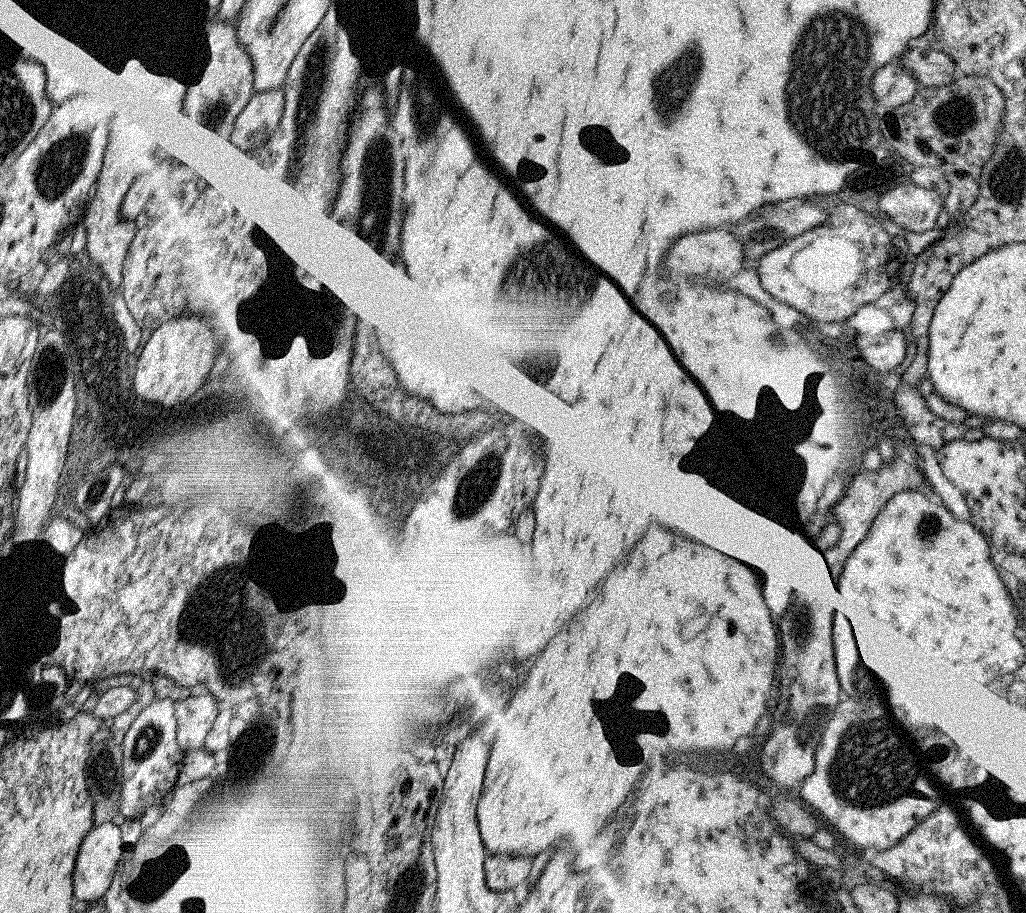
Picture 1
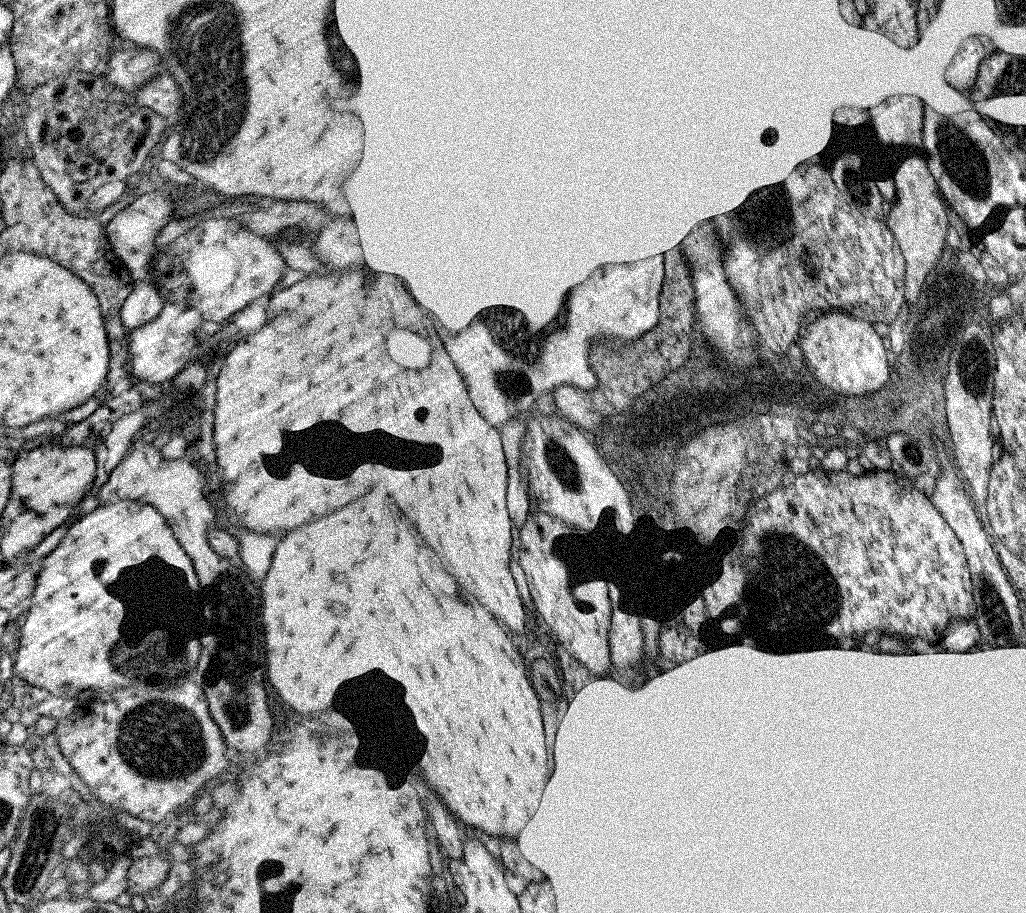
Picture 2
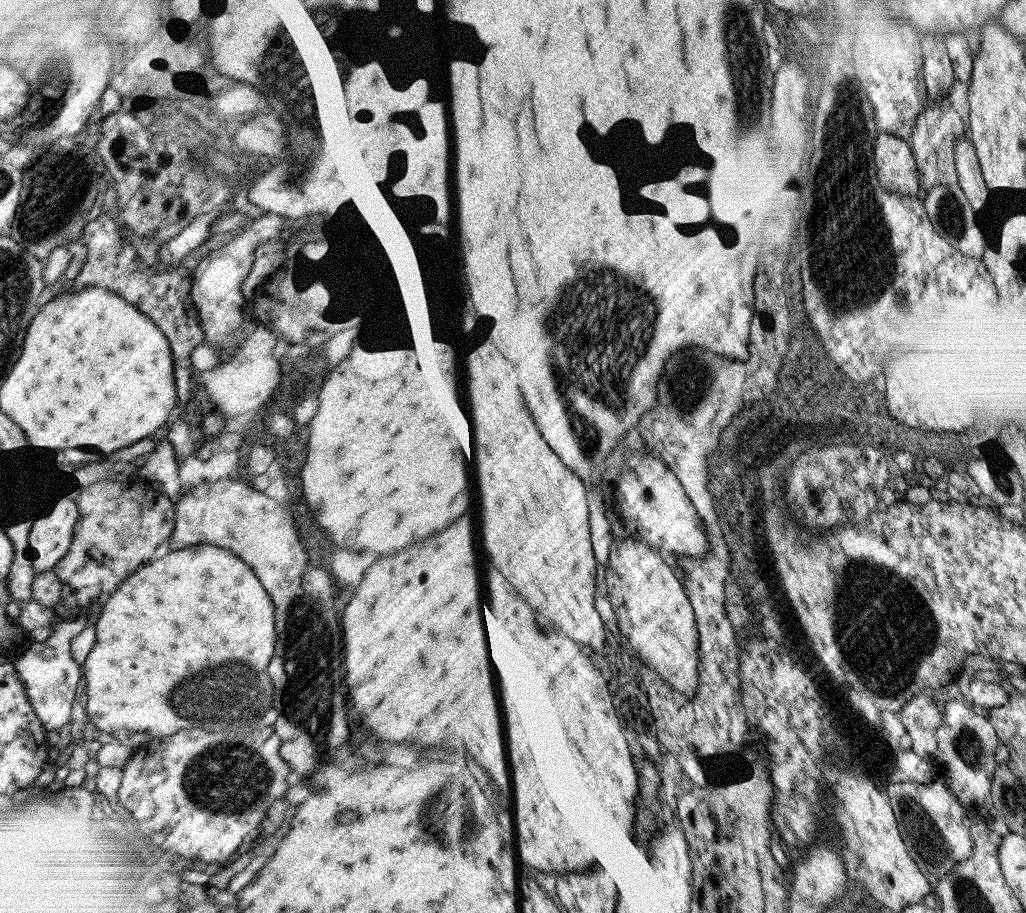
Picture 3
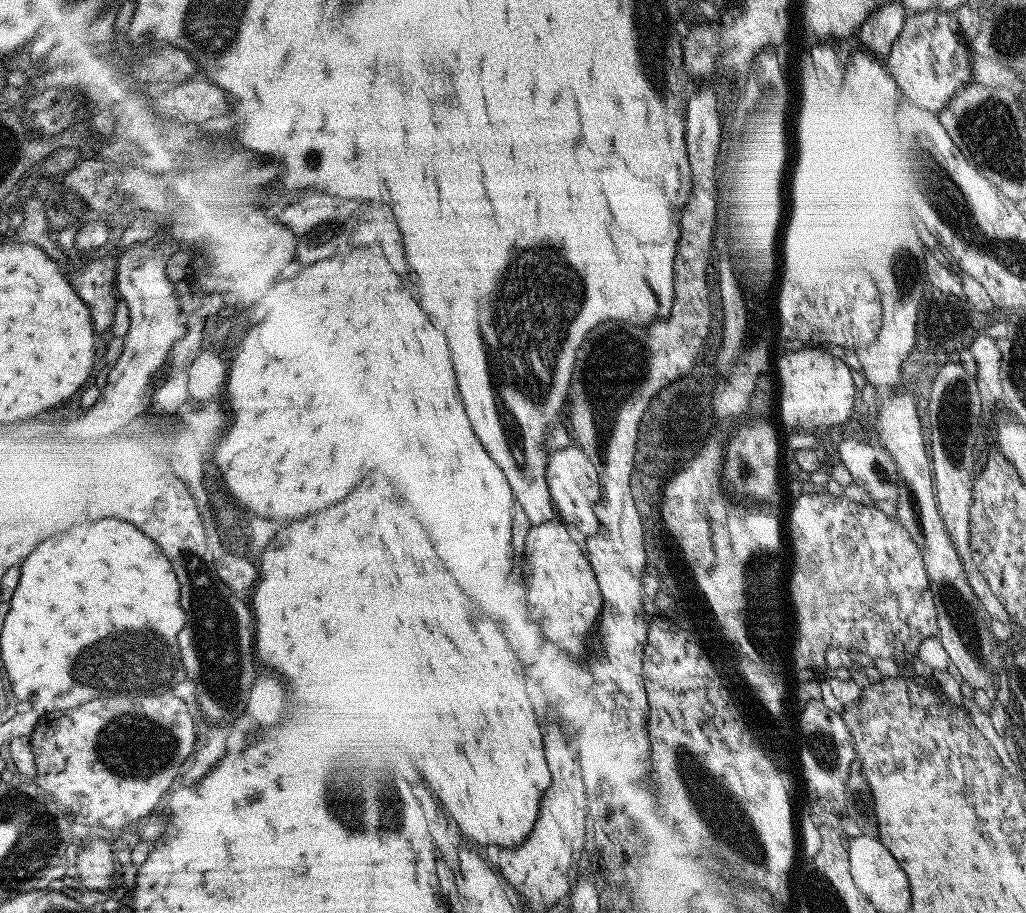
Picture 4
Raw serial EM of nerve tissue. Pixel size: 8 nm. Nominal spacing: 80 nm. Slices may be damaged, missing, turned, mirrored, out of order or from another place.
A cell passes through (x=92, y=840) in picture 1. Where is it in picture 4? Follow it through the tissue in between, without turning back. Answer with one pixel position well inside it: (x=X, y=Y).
(x=879, y=876)

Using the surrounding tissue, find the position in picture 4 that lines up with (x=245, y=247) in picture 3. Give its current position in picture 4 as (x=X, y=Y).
(x=167, y=221)

